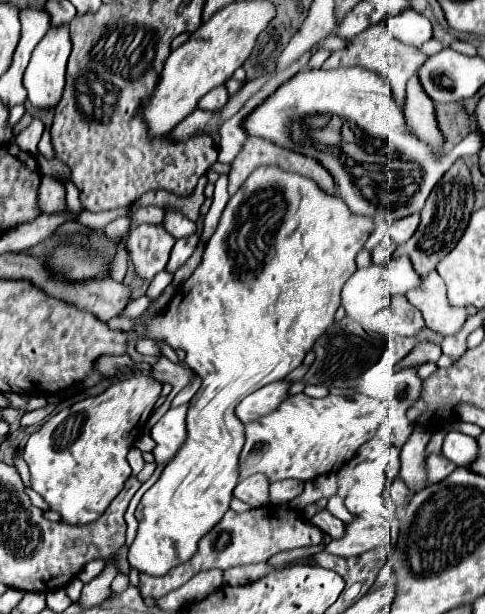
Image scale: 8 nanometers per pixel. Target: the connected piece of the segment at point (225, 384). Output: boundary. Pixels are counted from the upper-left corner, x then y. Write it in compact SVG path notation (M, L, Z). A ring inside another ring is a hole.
M257 167L229 199L215 233L205 243L201 265L175 291L167 309L147 321L133 317L107 321L111 329L125 329L129 333L141 325L145 339L163 341L171 349L185 349L185 363L203 379L201 389L189 401L187 441L163 469L159 481L141 497L135 511L139 529L129 547L129 565L133 569L161 577L169 569L189 561L197 551L199 539L227 513L239 479L237 461L245 441L243 423L237 421L235 407L249 393L273 381L281 381L297 369L315 339L333 325L339 293L345 281L357 271L355 257L371 233L371 217L351 213L341 197L323 193L311 179L287 173L279 167Z

